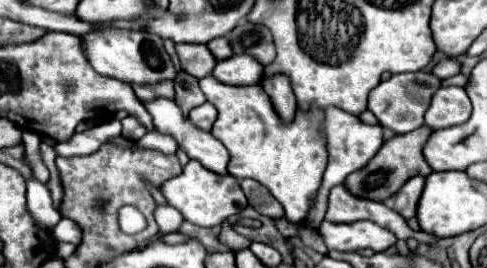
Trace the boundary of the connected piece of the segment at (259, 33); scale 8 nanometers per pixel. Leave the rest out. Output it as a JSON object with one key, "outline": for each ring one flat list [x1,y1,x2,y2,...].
{"outline":[[242,20,230,34,228,34,234,54,252,54,264,66,272,64,276,58,276,48,272,40,272,32,262,24,252,24]]}

